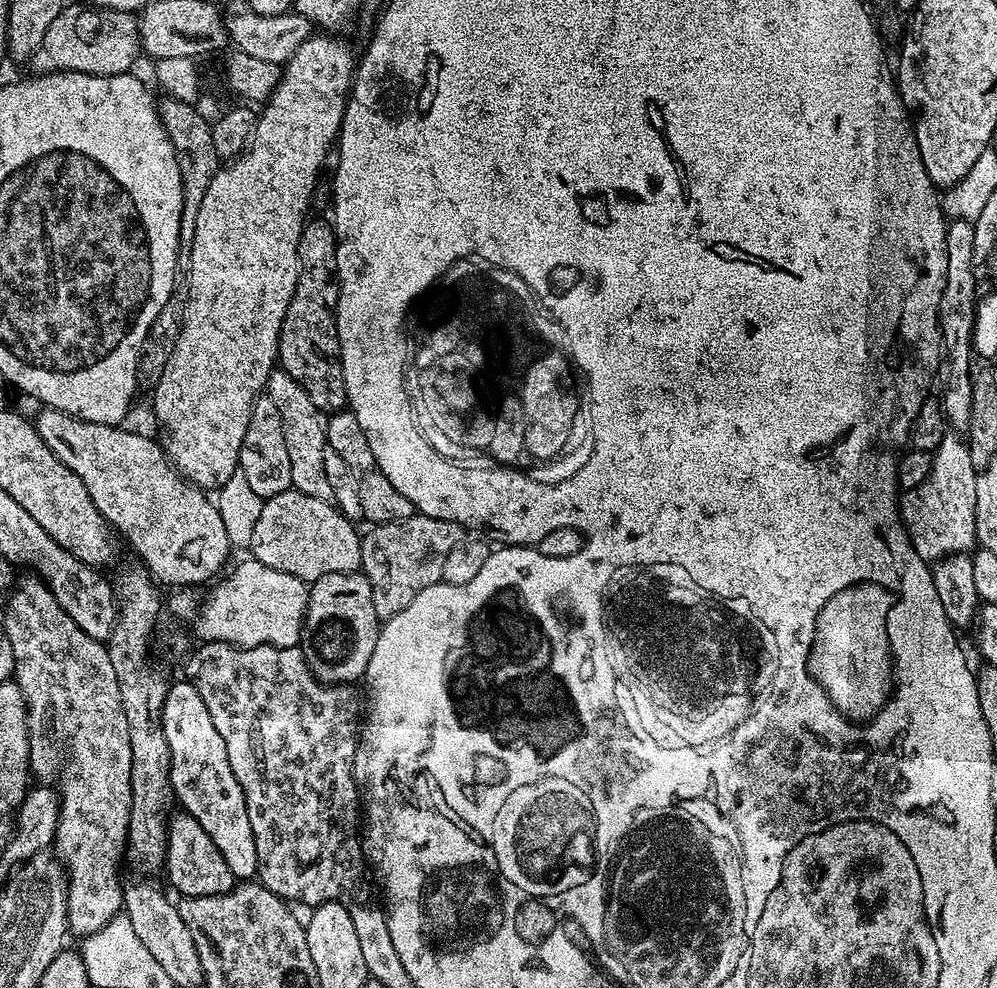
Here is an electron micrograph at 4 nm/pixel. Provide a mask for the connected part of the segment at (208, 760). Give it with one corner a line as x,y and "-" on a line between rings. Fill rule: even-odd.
187,679
173,683
168,689
162,706
162,726
166,742
170,746
170,782
178,804
210,834
210,842
218,846
218,854
226,858
230,874
240,882
248,882
256,876
258,850
254,850
254,830
250,830
250,814
246,810
246,798
234,770
230,770
230,758
202,694
194,690

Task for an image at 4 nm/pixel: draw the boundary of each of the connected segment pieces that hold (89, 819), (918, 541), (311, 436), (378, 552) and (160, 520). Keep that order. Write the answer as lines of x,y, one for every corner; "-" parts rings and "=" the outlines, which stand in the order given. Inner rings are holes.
24,574
15,581
2,622
14,649
14,682
22,690
24,706
28,709
28,767
31,775
45,785
55,785
56,767
60,764
58,785
60,816
54,852
68,874
68,931
73,937
83,938
102,930
122,912
122,883
120,859
126,856
128,823
132,809
130,786
130,730
126,710
118,686
118,674
110,662
107,647
90,638
58,606
58,598
47,584
35,574
-
60,752
68,752
60,760
=
947,434
932,453
926,482
907,489
899,497
900,518
912,541
912,549
926,562
968,554
977,547
974,514
974,502
978,498
977,475
967,443
959,435
=
272,370
268,374
266,395
274,398
278,411
282,413
282,434
286,438
286,451
290,458
290,474
292,475
292,488
302,494
310,494
314,498
332,500
332,487
326,479
326,454
329,451
326,435
326,420
310,402
310,394
290,378
282,370
=
419,514
398,522
377,524
367,530
369,532
365,531
360,541
360,567
372,587
374,614
382,622
406,610
422,590
441,583
446,554
466,536
459,524
=
44,406
39,410
41,412
34,416
34,423
40,437
50,446
50,450
54,450
61,462
70,466
78,478
82,478
102,518
119,535
121,532
128,539
129,546
141,556
139,559
143,567
161,585
196,586
192,584
210,579
227,562
228,551
233,551
234,545
228,540
222,514
218,514
215,503
205,489
196,487
193,481
181,475
177,465
165,456
163,447
157,441
155,444
148,436
127,432
127,427
124,426
79,420
77,416
68,416
57,408

